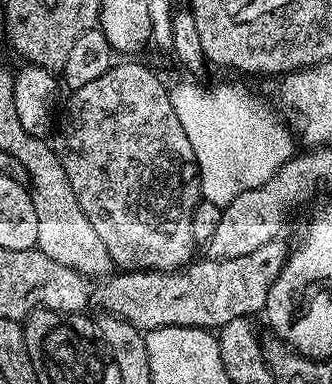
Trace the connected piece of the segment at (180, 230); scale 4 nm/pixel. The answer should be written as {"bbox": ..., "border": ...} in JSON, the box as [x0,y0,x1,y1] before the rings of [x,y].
{"bbox":[52,60,203,272],"border":[[[138,60],[119,61],[104,76],[73,91],[67,102],[65,99],[52,145],[60,164],[64,164],[64,172],[68,172],[68,184],[80,200],[80,208],[84,208],[84,216],[92,220],[92,228],[104,240],[115,267],[126,272],[181,270],[196,258],[192,214],[203,201],[198,161],[176,117],[176,108],[172,108],[167,83],[158,79],[156,71],[134,61]]]}

